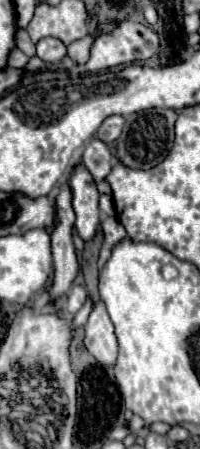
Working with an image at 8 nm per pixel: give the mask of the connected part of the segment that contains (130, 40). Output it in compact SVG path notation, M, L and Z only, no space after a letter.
M125 18L125 20L117 22L111 32L95 38L95 42L91 44L91 56L85 64L75 64L73 68L69 68L65 72L69 72L69 74L91 74L91 72L115 68L119 64L135 64L135 62L149 60L151 56L157 54L157 50L159 50L159 38L157 38L153 26L139 24L139 22Z

